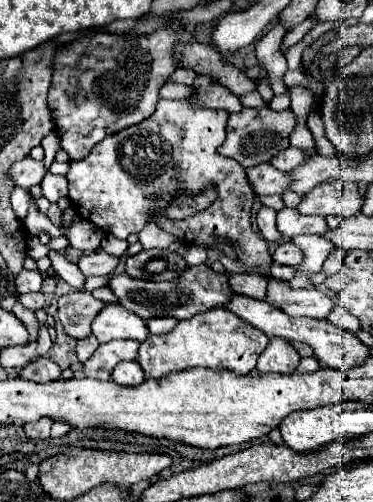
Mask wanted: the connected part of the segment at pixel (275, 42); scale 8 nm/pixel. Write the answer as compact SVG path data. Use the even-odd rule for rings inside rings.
M276 22L276 26L256 44L256 56L268 70L268 80L270 80L274 94L284 94L288 90L286 84L282 82L282 76L288 70L286 58L280 52L280 44L282 44L284 34L286 34L284 24Z

